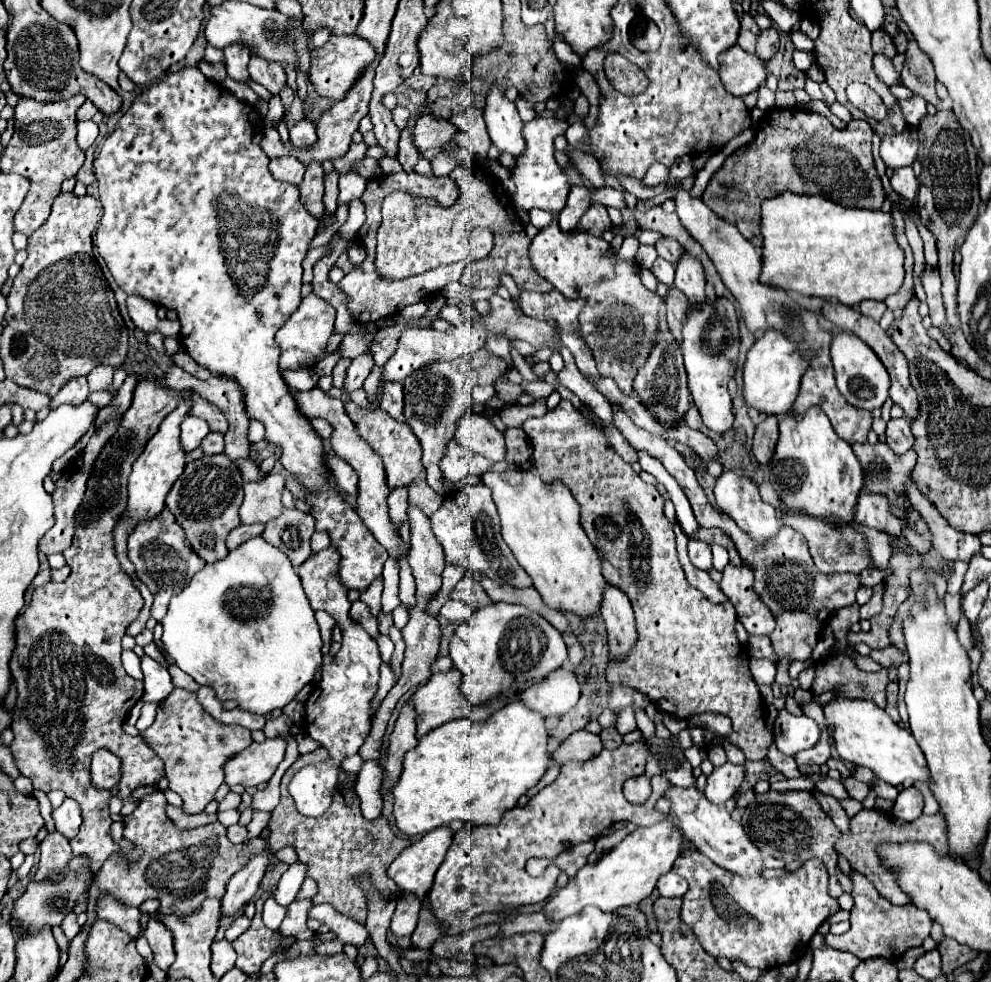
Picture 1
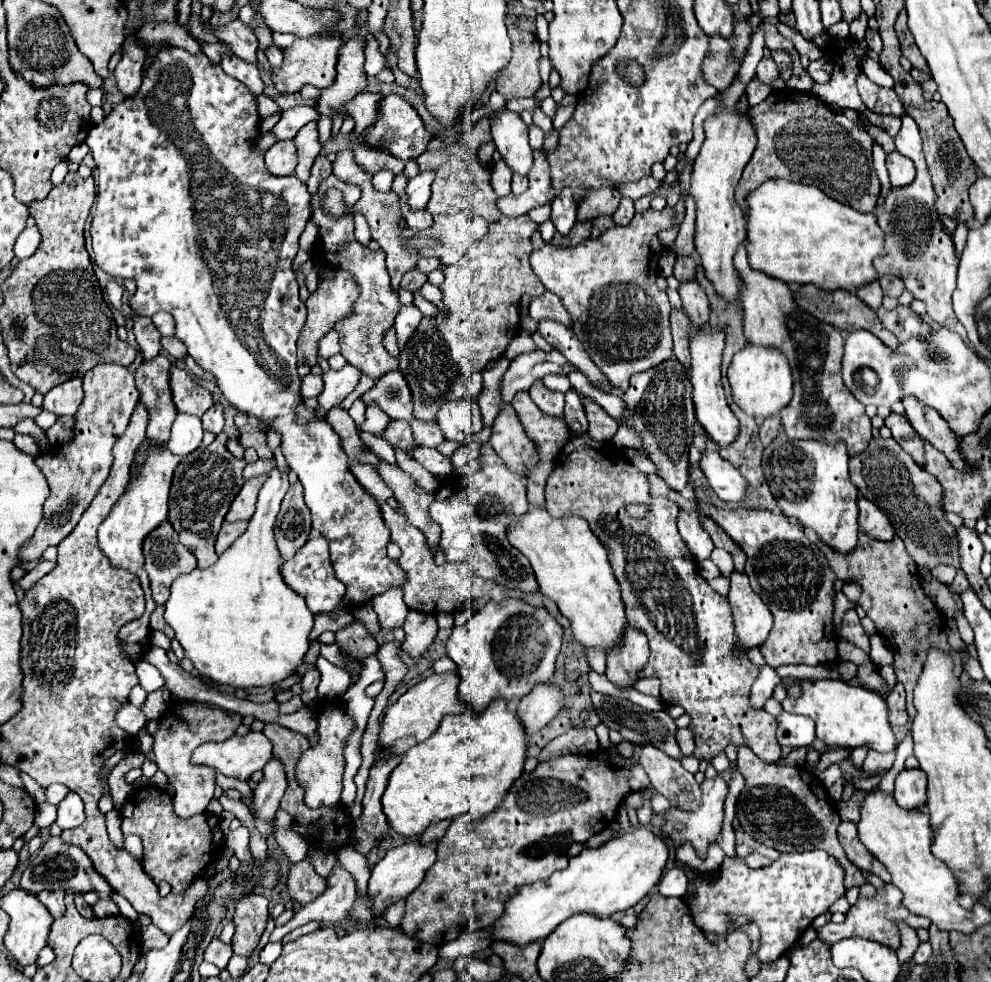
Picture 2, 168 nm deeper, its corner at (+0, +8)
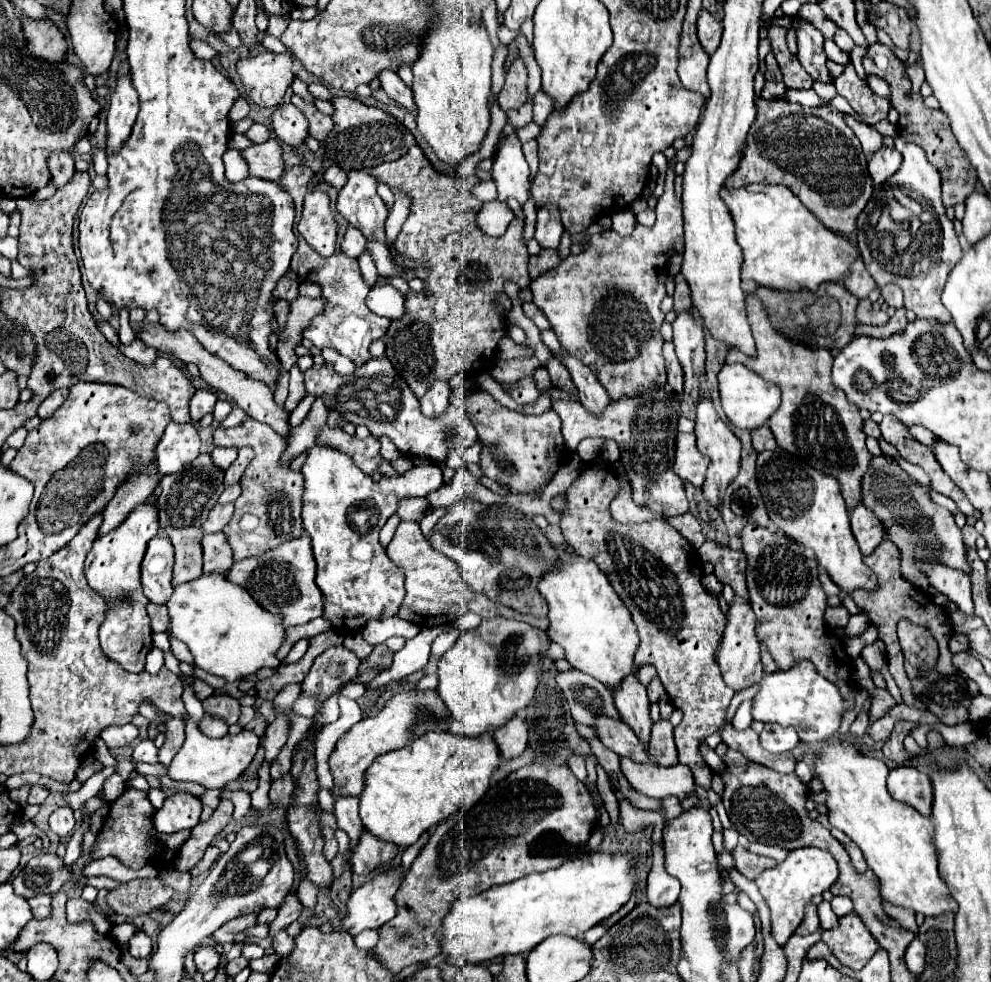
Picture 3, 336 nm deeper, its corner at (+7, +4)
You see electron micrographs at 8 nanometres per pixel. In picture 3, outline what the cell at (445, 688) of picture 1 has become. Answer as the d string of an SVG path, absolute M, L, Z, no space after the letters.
M411 689L411 691L401 691L401 693L393 695L375 717L361 719L339 739L335 751L329 757L329 767L335 777L333 795L341 793L341 795L357 797L361 793L361 787L365 787L363 785L365 771L367 771L369 763L373 763L373 759L409 745L415 737L415 727L419 721L425 721L425 719L445 721L447 715L449 715L449 709L445 709L445 703L441 703L441 697L435 691Z

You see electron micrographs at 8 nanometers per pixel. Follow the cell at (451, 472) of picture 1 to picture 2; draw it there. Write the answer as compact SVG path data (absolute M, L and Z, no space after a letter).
M466 399L442 403L436 413L436 421L448 441L458 441L462 445L470 443L473 437L472 411L471 404Z

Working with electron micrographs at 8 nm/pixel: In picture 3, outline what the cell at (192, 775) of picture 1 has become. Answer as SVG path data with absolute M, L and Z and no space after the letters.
M175 793L165 799L163 807L155 813L155 829L159 833L175 833L181 829L193 829L199 823L203 803L191 793Z

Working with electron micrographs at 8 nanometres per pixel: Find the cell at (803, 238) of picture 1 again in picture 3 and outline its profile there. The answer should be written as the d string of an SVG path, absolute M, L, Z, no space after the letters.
M747 185L741 189L723 187L721 197L729 207L735 227L737 227L737 243L743 249L743 265L741 277L751 279L759 285L771 289L789 289L789 291L813 291L823 283L843 283L845 275L849 275L851 265L859 259L859 247L851 237L841 235L839 231L829 231L785 185Z

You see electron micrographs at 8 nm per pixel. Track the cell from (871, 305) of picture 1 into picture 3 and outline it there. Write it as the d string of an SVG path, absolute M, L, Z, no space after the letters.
M857 259L853 263L851 273L845 277L845 289L849 293L853 293L857 299L865 299L865 297L869 297L869 293L873 289L877 289L877 285L873 283L873 277L869 275L869 271L865 269L861 259Z

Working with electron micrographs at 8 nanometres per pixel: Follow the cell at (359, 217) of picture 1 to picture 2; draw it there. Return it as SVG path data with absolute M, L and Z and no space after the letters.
M358 213L356 215L356 239L360 241L362 245L368 245L370 243L370 227L368 227L368 221Z

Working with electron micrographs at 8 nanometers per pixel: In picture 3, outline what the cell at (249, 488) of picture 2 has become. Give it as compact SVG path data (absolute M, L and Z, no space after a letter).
M217 503L211 511L209 511L209 517L207 521L203 523L203 533L215 533L215 531L221 531L229 521L231 521L231 515L235 511L235 505L233 503Z

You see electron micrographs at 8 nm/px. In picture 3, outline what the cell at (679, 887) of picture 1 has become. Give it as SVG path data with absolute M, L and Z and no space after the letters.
M653 845L653 867L647 879L647 901L655 907L669 907L679 897L679 883L663 867L663 847Z

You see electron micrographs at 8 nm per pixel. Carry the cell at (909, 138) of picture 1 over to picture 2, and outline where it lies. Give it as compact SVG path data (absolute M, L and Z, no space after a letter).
M902 115L902 129L896 135L896 149L914 161L916 179L906 187L892 189L888 199L884 199L882 205L878 207L876 221L880 229L884 231L886 255L878 257L874 261L874 267L880 277L882 275L898 275L902 279L908 277L908 281L904 281L906 289L912 293L914 299L920 299L926 305L926 313L942 327L956 331L966 339L964 325L960 325L960 321L956 319L952 309L952 299L950 299L956 287L956 267L958 267L954 241L952 241L952 235L944 231L944 225L938 219L938 215L934 215L936 191L924 161L922 137L920 137L918 125L908 115Z

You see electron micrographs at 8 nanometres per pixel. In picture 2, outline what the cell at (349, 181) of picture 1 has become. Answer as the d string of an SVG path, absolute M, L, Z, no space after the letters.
M330 175L328 179L320 181L318 193L312 195L314 205L312 205L312 219L310 221L314 221L316 227L318 227L316 255L320 259L324 259L324 263L328 267L348 271L354 277L354 281L360 289L360 295L352 305L352 313L348 317L344 317L342 321L338 321L334 325L334 331L338 331L338 335L340 335L340 353L344 355L344 359L350 365L360 367L364 373L368 373L376 381L378 375L384 375L392 369L398 369L398 359L388 355L388 351L382 345L382 339L384 339L384 333L394 325L394 317L400 309L400 301L398 301L398 293L392 291L392 287L390 287L390 275L388 275L388 269L386 269L386 263L384 263L384 251L370 251L368 247L362 247L356 241L356 237L354 237L354 217L352 215L344 215L342 219L334 221L334 219L330 219L330 215L326 215L320 209L318 201L322 199L324 191L330 189L330 187L340 189L344 193L344 199L346 199L348 205L354 205L360 199L360 191L358 191L358 187L342 183L340 179Z

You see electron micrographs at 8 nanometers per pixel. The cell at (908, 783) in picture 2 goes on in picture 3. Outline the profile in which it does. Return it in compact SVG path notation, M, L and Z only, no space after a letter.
M895 767L889 773L887 789L895 801L917 809L925 817L931 815L933 789L929 775L917 771L915 767Z

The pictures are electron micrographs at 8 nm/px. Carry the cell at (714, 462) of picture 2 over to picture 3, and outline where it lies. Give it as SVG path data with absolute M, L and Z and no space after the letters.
M679 433L677 435L677 455L675 455L675 473L693 483L695 487L703 487L705 475L709 469L709 459L697 451L695 435L693 433Z

